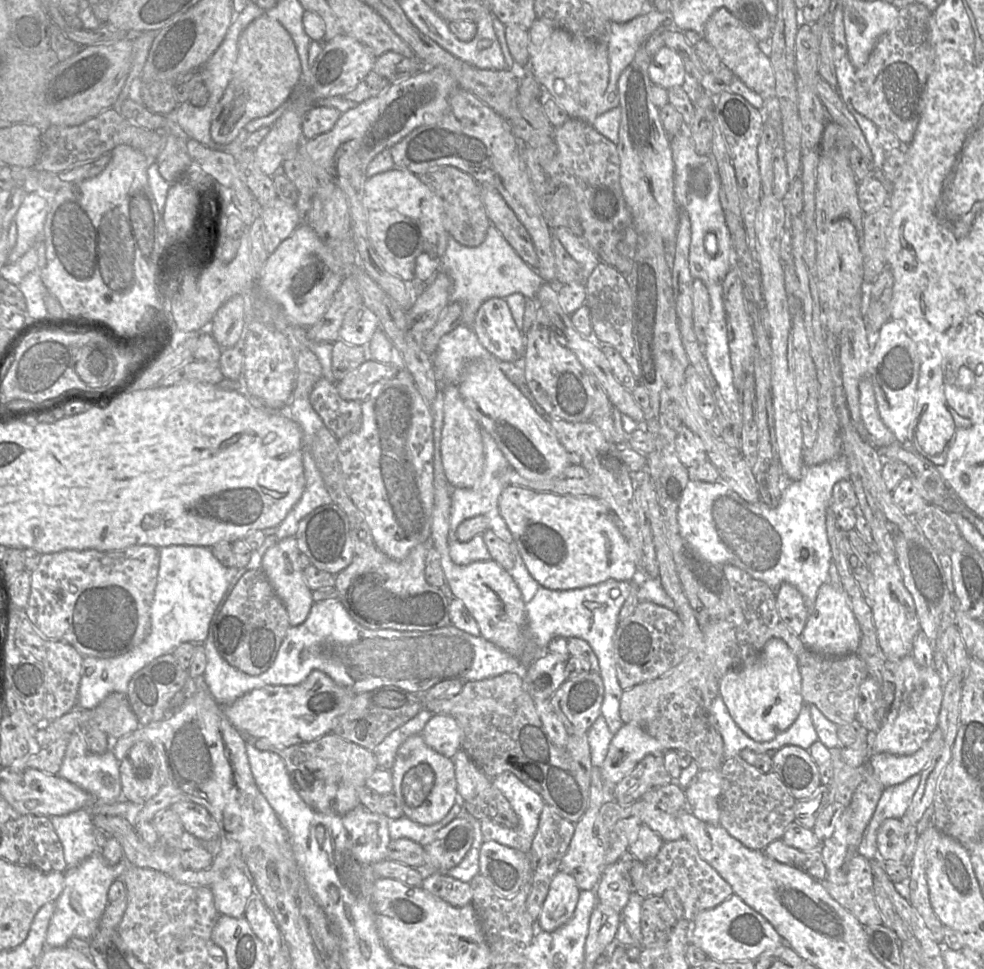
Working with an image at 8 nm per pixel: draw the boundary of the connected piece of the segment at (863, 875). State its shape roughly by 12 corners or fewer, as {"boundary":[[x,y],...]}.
{"boundary":[[860,853],[821,881],[863,926],[883,924]]}

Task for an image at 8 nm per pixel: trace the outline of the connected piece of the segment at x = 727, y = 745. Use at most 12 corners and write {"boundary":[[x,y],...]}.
{"boundary":[[720,696],[711,713],[724,743],[724,759],[750,749],[766,753],[771,743],[747,736],[732,719]]}

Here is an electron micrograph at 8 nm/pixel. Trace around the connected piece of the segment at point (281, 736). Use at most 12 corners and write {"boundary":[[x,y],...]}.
{"boundary":[[321,671],[230,705],[244,735],[286,748],[334,728],[354,693]]}

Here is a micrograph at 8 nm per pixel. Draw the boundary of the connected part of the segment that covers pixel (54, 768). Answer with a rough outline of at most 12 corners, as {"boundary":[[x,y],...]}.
{"boundary":[[68,735],[15,760],[11,771],[58,775]]}

